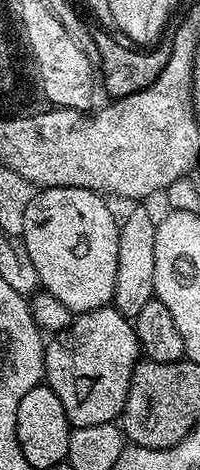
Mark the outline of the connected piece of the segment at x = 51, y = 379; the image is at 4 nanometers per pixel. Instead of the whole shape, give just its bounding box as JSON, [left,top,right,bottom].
[45,305,139,428]

